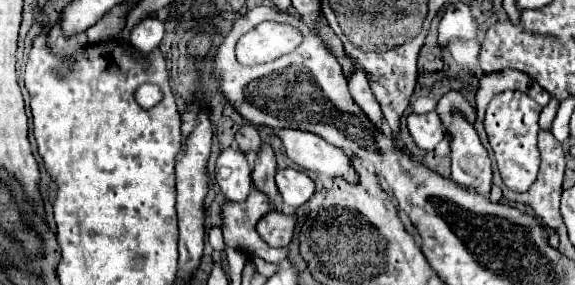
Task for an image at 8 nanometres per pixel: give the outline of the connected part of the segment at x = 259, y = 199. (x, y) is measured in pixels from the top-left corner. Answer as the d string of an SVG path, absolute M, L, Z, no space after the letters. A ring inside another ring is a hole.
M255 186L251 188L249 196L247 196L243 202L239 202L239 204L237 204L237 202L231 202L231 200L223 202L223 206L221 206L221 230L223 230L225 246L231 246L231 248L237 248L237 250L241 250L241 252L259 256L259 258L263 258L265 262L271 262L271 264L281 264L281 262L285 262L289 250L287 250L287 248L271 248L271 246L267 246L267 244L261 240L261 236L257 234L257 230L255 230L257 222L259 222L265 214L269 214L269 212L273 212L273 210L275 210L275 204L267 198L267 194L263 194L263 192L257 190Z

